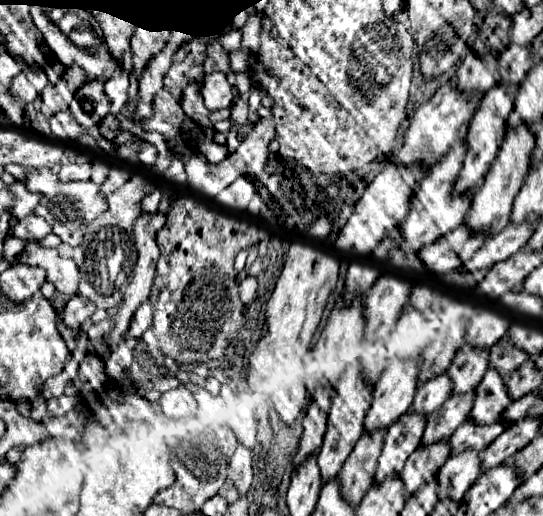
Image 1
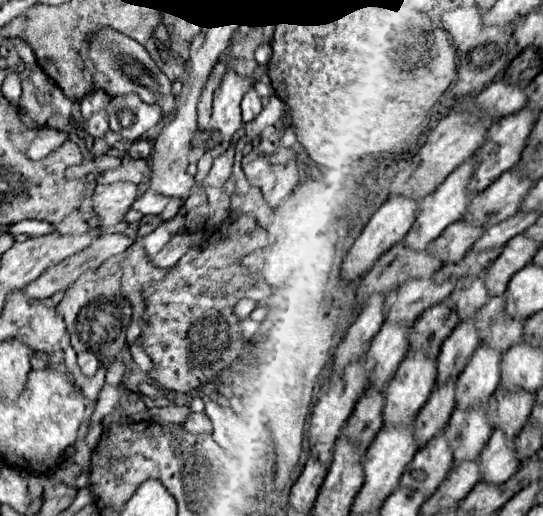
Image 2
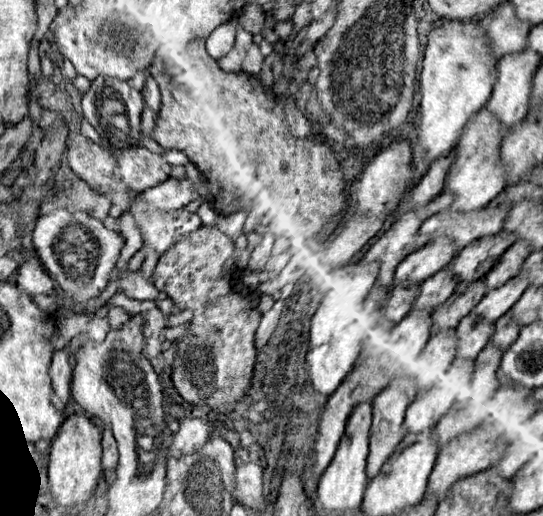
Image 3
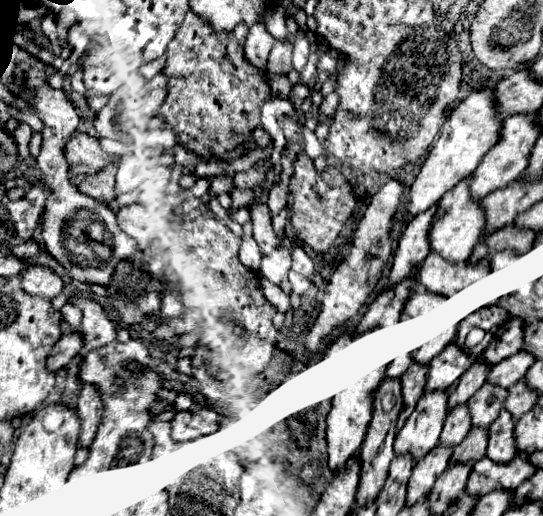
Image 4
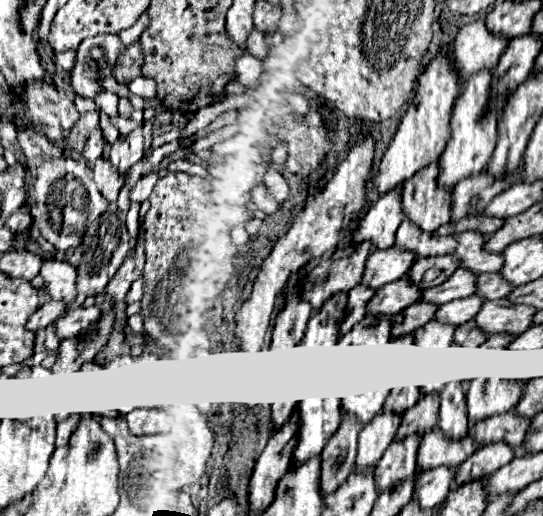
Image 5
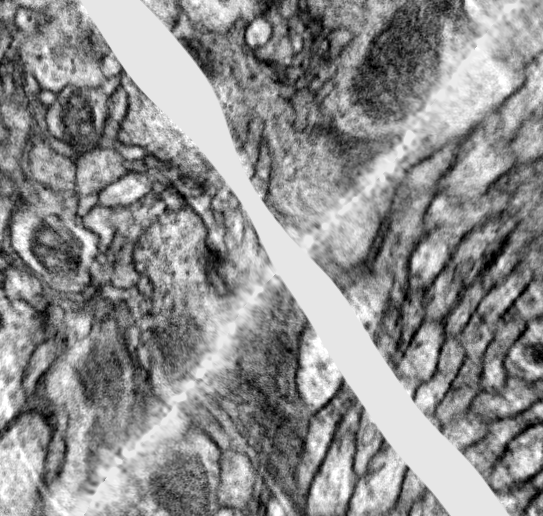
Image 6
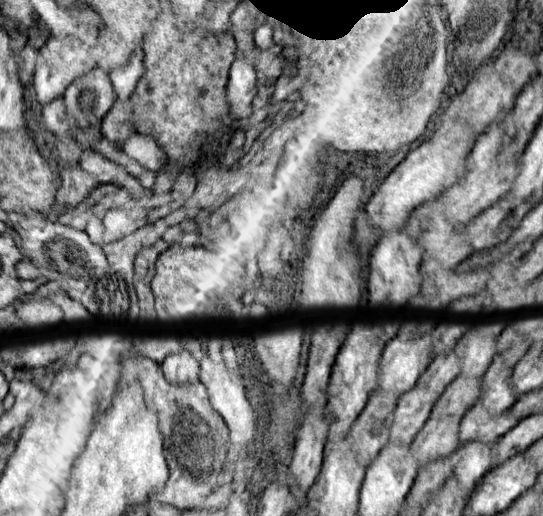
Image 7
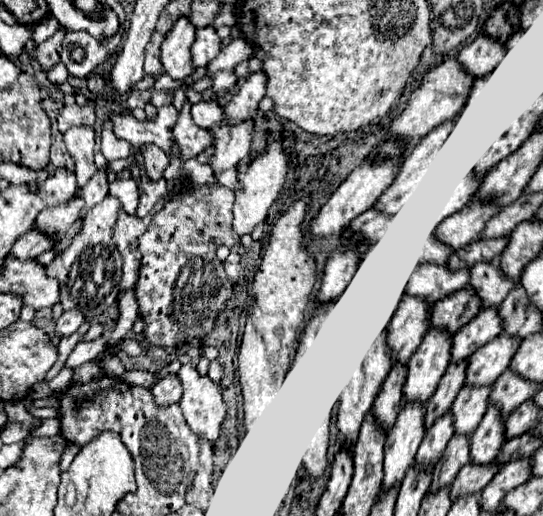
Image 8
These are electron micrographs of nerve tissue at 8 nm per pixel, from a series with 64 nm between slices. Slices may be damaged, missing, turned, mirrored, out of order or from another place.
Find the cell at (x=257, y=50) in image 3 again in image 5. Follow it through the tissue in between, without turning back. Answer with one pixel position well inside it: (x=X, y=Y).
(x=265, y=19)

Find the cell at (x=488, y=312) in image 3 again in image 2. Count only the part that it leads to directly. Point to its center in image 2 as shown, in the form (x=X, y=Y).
(x=484, y=376)

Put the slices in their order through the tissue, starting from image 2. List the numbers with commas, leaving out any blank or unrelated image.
2, 8, 1, 7, 5, 4, 6, 3

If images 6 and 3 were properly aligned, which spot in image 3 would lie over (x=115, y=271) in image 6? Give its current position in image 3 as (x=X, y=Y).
(x=134, y=281)

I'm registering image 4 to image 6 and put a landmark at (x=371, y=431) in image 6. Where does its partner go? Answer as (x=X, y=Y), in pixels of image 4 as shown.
(x=398, y=482)

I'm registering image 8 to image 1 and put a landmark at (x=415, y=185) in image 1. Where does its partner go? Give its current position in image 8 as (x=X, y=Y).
(x=418, y=141)

